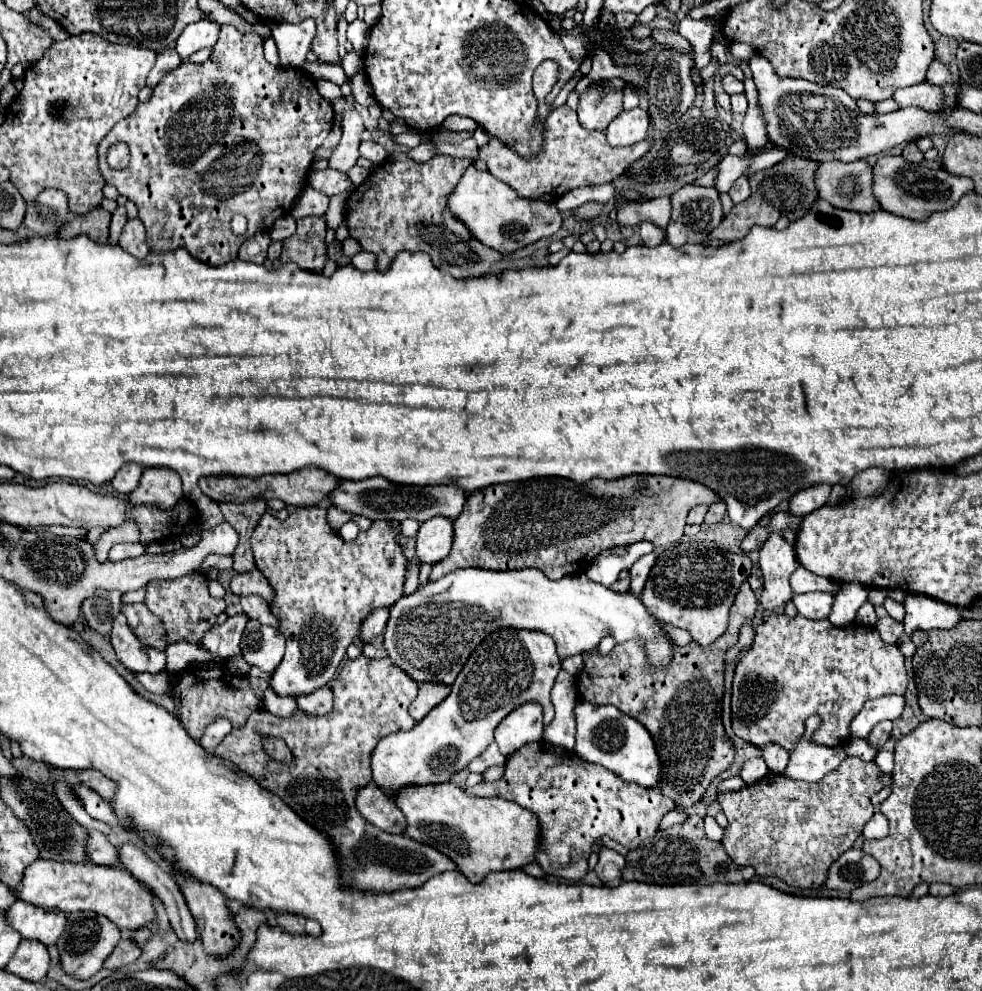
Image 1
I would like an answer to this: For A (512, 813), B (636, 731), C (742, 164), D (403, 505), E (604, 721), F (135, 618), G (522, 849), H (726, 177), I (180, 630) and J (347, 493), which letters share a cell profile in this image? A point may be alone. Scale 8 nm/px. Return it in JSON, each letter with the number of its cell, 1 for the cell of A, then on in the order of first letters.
{"A":1,"B":2,"C":3,"D":4,"E":2,"F":5,"G":1,"H":3,"I":6,"J":4}

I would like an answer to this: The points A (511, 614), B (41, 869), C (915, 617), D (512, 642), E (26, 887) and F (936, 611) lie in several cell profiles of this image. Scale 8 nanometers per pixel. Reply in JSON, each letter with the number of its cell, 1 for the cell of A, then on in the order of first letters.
{"A":1,"B":2,"C":3,"D":4,"E":2,"F":3}

